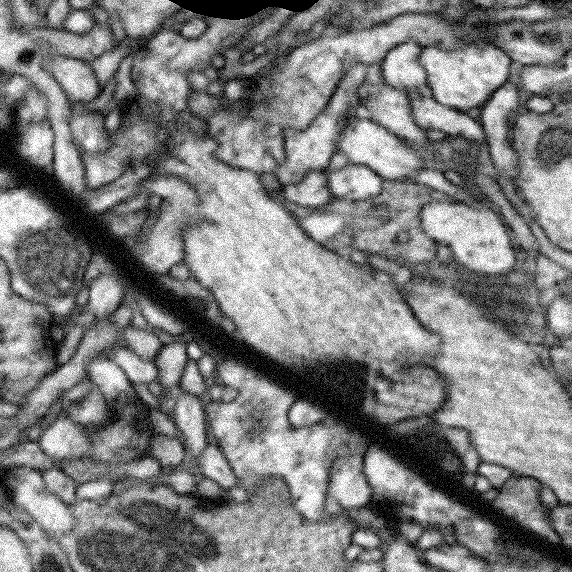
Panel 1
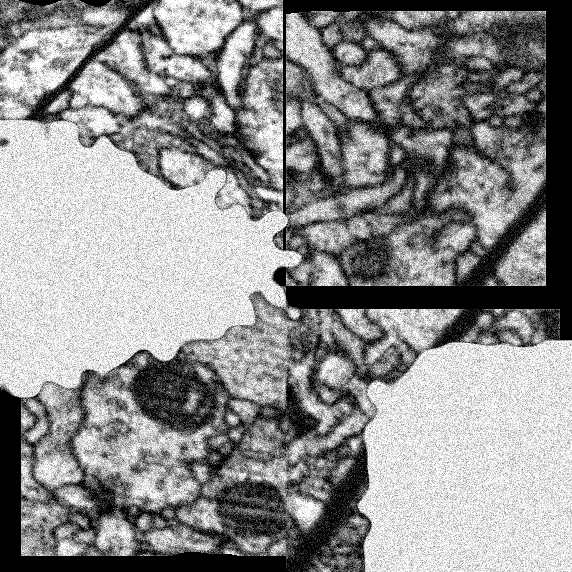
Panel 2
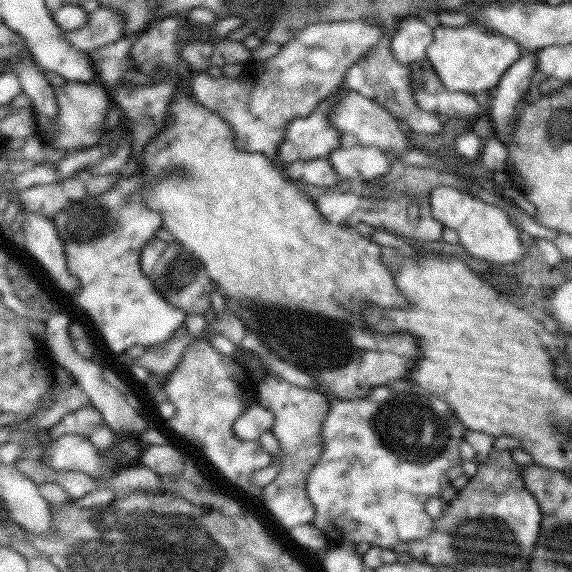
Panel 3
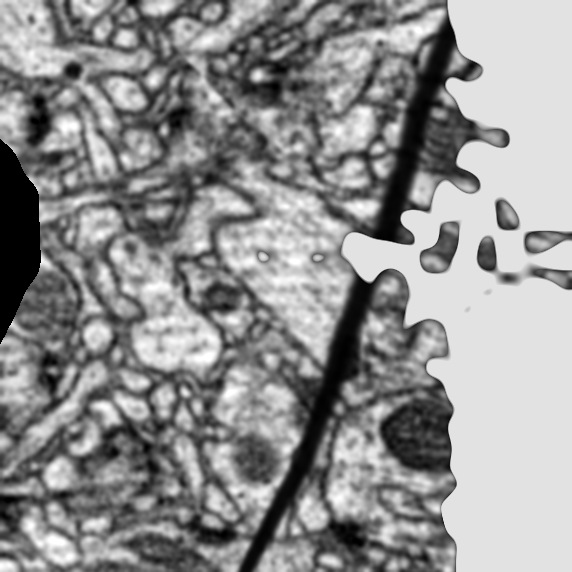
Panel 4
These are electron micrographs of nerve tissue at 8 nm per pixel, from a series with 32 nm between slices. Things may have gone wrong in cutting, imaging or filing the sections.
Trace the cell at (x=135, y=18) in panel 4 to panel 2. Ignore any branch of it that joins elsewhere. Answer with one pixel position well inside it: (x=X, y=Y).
(x=352, y=32)

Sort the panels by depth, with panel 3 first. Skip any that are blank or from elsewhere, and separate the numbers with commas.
3, 2, 1, 4

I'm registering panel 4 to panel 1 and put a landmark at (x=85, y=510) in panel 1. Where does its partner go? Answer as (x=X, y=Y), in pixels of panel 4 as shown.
(x=89, y=543)

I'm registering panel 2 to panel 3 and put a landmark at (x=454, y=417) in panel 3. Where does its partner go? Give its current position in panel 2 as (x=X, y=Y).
(x=218, y=385)

